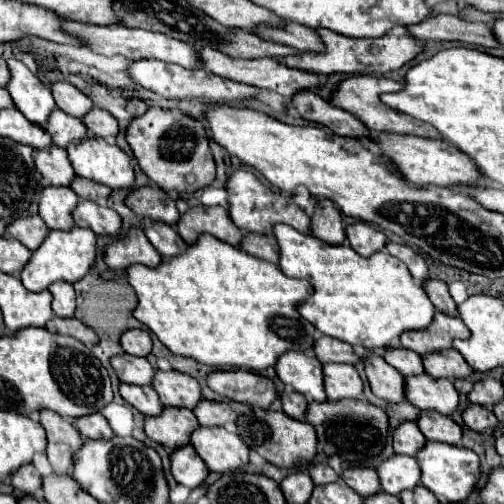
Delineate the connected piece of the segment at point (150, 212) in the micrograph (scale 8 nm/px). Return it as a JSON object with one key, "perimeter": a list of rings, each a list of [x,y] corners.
{"perimeter":[[[150,186],[132,190],[132,194],[126,198],[126,206],[144,218],[148,216],[148,220],[154,222],[176,226],[176,222],[180,220],[180,212],[176,210],[174,200],[166,192]]]}

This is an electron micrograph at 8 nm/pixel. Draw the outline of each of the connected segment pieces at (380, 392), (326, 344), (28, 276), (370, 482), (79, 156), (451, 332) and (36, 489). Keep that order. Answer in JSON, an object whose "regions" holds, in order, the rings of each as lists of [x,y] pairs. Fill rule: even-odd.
{"regions":[[[[372,354],[364,364],[366,364],[366,376],[370,382],[370,388],[378,398],[382,398],[390,404],[406,402],[404,376],[400,372],[396,372],[396,368],[392,368],[378,354]]],[[[320,336],[316,340],[314,354],[322,364],[328,364],[328,362],[356,364],[356,362],[360,362],[360,356],[354,352],[354,348],[350,344],[344,344],[340,340],[334,340],[328,336]]],[[[74,226],[68,232],[52,230],[48,234],[48,238],[44,240],[44,244],[32,254],[28,266],[22,270],[20,278],[22,278],[22,284],[30,292],[42,292],[54,282],[74,284],[74,282],[82,280],[92,270],[94,264],[96,264],[96,236],[92,234],[92,230],[84,230],[78,226]]],[[[352,468],[352,470],[346,470],[346,472],[342,474],[342,478],[344,478],[344,482],[346,482],[354,492],[358,492],[362,498],[374,496],[376,492],[382,490],[378,472],[372,470],[372,468]]],[[[86,138],[72,142],[66,150],[78,176],[104,184],[112,190],[134,188],[136,174],[130,158],[116,144],[104,142],[102,138]]],[[[436,312],[436,318],[428,330],[416,330],[412,334],[400,336],[400,344],[424,358],[432,352],[452,348],[452,342],[456,338],[466,340],[468,336],[470,336],[470,330],[464,326],[460,318]]],[[[34,464],[20,470],[20,474],[16,474],[16,478],[10,478],[10,482],[26,496],[38,496],[42,490],[42,474],[34,468]]]]}

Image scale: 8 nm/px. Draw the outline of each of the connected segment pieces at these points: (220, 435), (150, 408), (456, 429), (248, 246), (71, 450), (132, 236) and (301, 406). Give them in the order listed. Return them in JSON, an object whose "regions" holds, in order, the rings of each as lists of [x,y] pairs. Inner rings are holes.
{"regions":[[[[204,428],[192,432],[194,450],[212,472],[234,472],[250,462],[250,448],[246,442],[226,428]]],[[[120,384],[122,398],[134,406],[144,416],[158,416],[162,414],[164,406],[152,386],[134,386],[134,384]]],[[[422,412],[416,424],[428,440],[462,444],[462,428],[452,418],[442,416],[440,412]]],[[[248,234],[242,238],[242,244],[240,248],[244,252],[248,252],[250,256],[254,258],[260,258],[260,260],[266,260],[270,264],[278,264],[280,262],[280,252],[278,252],[278,242],[276,238],[264,238],[264,236],[258,236],[258,234]]],[[[40,410],[40,424],[48,434],[46,454],[54,468],[54,474],[70,474],[74,454],[84,444],[84,438],[70,420],[52,410]]],[[[130,230],[126,238],[118,238],[104,252],[104,260],[114,270],[126,270],[134,264],[144,264],[156,268],[162,262],[162,256],[150,244],[142,230]]],[[[292,392],[290,396],[282,396],[282,410],[294,418],[294,420],[304,420],[306,416],[306,410],[308,410],[308,400],[302,396],[302,394],[296,394]]]]}

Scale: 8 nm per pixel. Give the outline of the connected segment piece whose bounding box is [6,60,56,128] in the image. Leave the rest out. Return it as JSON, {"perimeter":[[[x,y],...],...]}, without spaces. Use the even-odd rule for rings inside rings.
{"perimeter":[[[8,60],[8,68],[12,74],[12,80],[8,84],[8,92],[16,104],[16,108],[32,120],[32,124],[46,126],[52,110],[56,108],[56,102],[52,98],[52,90],[34,76],[22,62]]]}

